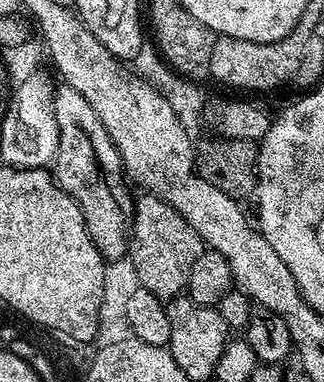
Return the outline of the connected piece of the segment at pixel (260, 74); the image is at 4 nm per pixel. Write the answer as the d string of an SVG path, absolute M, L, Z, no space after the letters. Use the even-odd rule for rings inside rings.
M305 29L291 31L293 37L287 35L275 43L255 43L238 37L218 36L213 42L209 77L217 80L221 85L230 85L233 89L278 89L285 87L285 77L297 69L297 61L301 61L301 45L305 45Z

